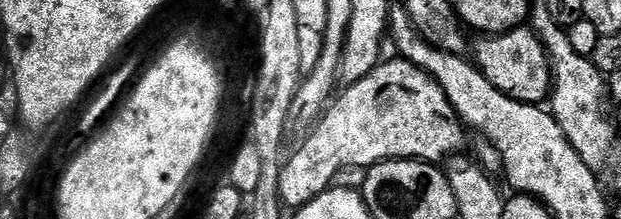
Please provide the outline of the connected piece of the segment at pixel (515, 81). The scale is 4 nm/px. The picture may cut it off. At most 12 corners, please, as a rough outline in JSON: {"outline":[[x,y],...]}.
{"outline":[[530,27],[488,35],[475,64],[527,105],[552,92],[552,62]]}

